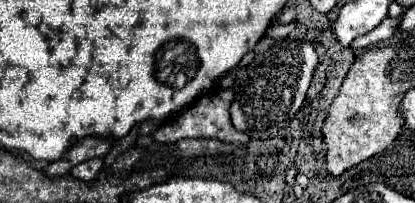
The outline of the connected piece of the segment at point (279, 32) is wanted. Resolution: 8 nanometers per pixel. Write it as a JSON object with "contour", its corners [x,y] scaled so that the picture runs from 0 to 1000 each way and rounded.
{"contour":[[[699,113],[694,123],[670,118],[670,123],[655,123],[643,148],[643,167],[648,167],[648,182],[658,187],[689,187],[694,172],[711,143],[711,118]]]}

